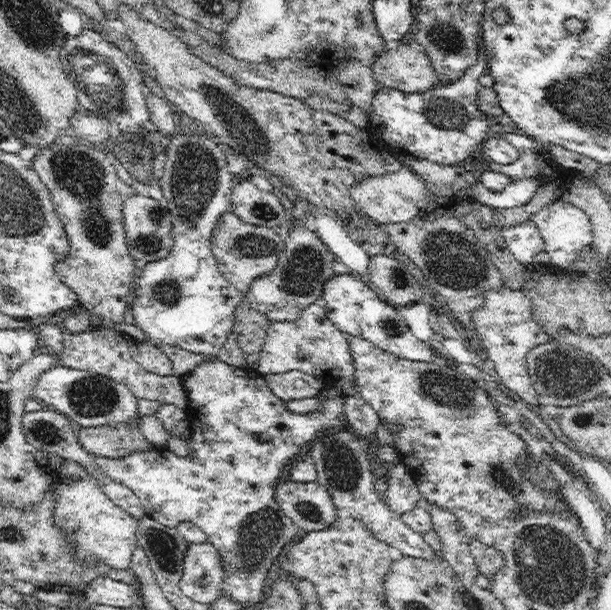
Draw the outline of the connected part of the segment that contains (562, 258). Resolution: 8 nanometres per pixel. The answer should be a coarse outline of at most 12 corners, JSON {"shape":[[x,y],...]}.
{"shape":[[560,197],[528,221],[561,268],[594,238],[590,216]]}

